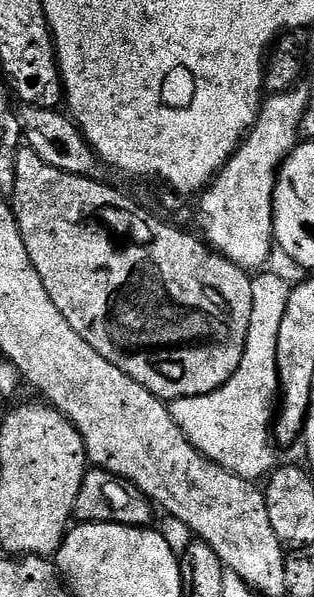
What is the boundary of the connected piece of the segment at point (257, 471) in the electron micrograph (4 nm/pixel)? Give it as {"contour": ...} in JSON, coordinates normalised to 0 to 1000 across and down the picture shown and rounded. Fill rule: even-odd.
{"contour":[[[783,580],[748,626],[707,650],[656,663],[548,672],[535,685],[551,705],[640,762],[761,801],[818,807],[876,777],[863,705],[876,697],[885,653],[879,601],[866,595],[841,596],[831,590],[806,590],[803,581]]]}

